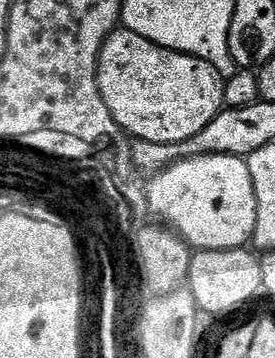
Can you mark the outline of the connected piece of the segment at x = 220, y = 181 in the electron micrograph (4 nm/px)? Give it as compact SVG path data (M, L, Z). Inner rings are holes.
M209 154L183 158L176 165L166 169L164 173L153 175L149 182L150 186L145 187L149 213L153 217L158 217L155 219L165 223L195 251L241 250L253 239L258 205L252 184L252 172L248 168L245 157L237 154Z

